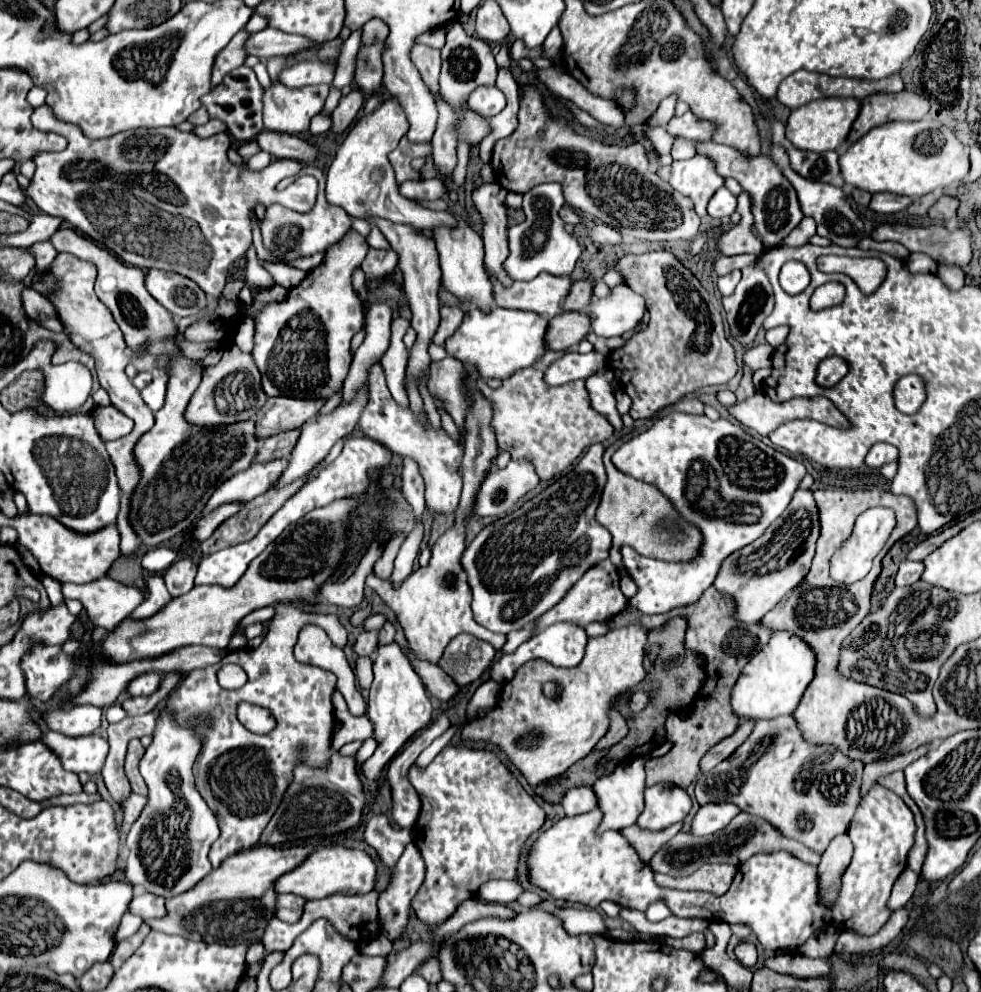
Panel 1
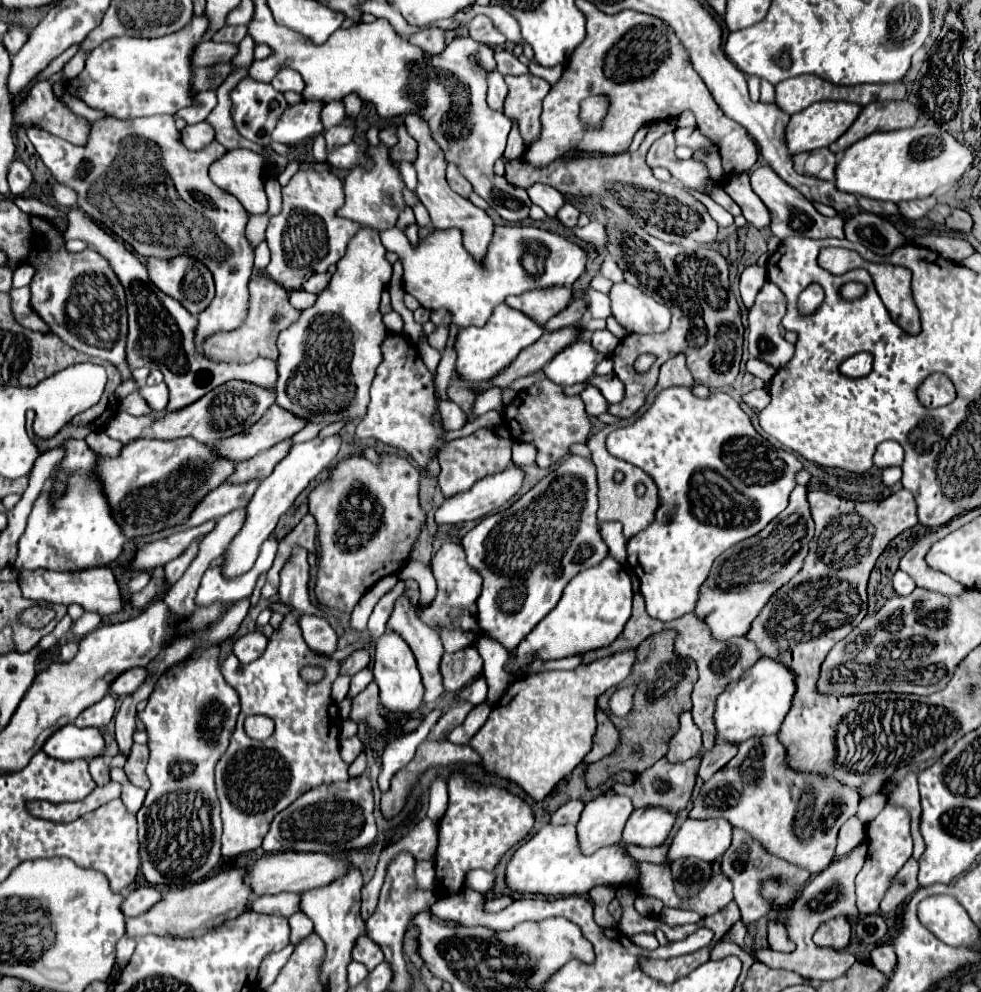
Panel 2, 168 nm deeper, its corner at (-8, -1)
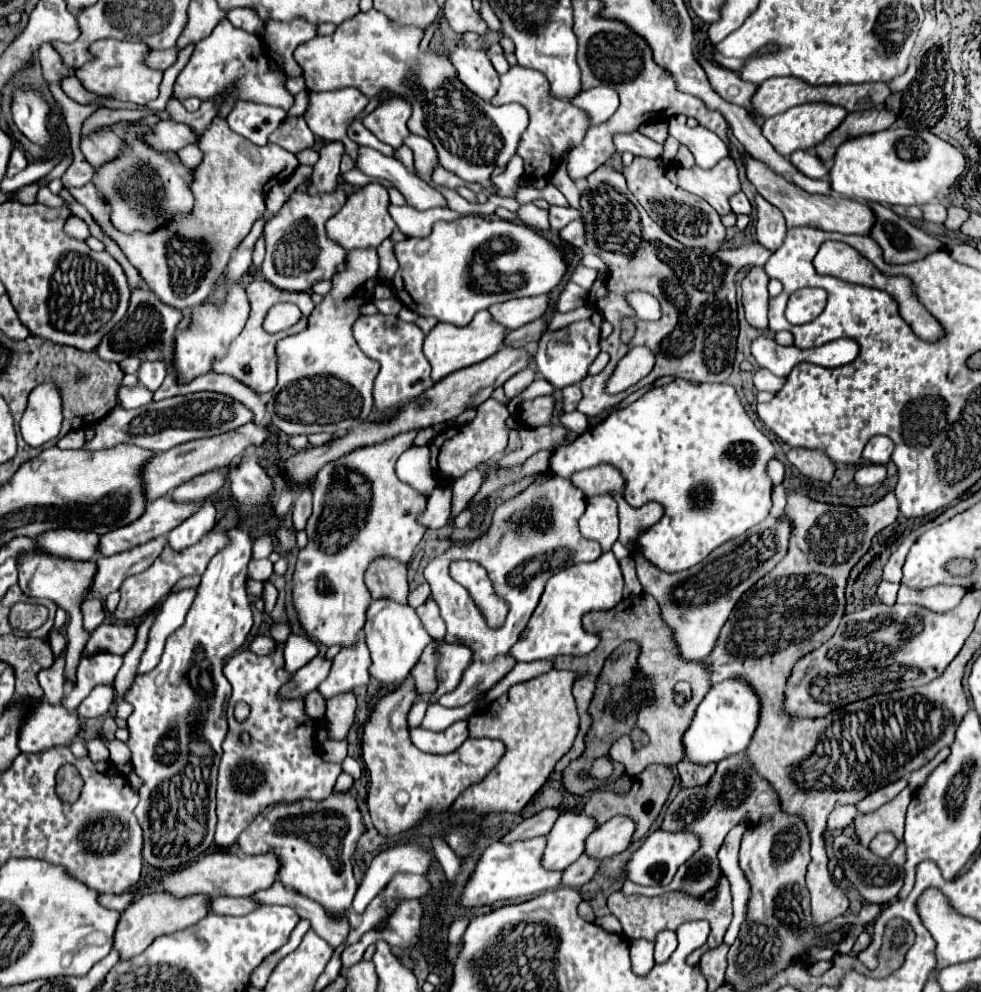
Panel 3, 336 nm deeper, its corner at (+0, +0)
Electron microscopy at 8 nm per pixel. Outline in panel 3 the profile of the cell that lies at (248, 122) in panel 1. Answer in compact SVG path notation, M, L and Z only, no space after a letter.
M238 101L228 115L228 125L238 135L250 139L256 145L266 145L268 135L274 133L286 119L286 111L278 107L258 105L250 101Z

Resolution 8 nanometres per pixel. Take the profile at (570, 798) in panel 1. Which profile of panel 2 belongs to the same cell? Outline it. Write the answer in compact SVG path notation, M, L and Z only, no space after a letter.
M570 800L570 802L566 802L564 806L560 806L560 808L552 814L550 822L552 822L552 824L576 824L578 818L582 816L584 806L586 806L586 804L584 804L582 800Z

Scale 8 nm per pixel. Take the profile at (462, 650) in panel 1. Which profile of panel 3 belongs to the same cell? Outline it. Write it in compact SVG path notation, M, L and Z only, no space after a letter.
M430 643L418 663L414 665L414 669L410 671L412 679L414 679L414 689L418 689L418 695L430 695L438 681L436 681L436 657L434 657L434 649L436 649L436 643Z

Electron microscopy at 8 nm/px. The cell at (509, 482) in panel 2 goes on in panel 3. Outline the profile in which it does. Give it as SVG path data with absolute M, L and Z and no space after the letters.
M436 487L426 499L426 509L418 517L418 523L424 525L426 529L442 529L448 523L450 505L452 505L450 489Z

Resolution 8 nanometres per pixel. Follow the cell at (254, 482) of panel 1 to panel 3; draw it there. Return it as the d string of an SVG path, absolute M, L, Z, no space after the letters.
M170 495L160 497L146 507L146 513L142 513L138 521L132 521L122 529L114 529L102 535L98 543L98 553L106 557L116 555L136 545L148 543L160 535L166 535L170 529L178 527L180 521L190 517L198 507L198 503L176 503L170 499Z

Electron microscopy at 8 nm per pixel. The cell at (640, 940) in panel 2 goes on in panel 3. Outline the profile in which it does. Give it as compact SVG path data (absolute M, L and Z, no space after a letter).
M646 939L630 941L630 955L632 955L632 971L636 975L644 975L654 967L654 943Z

